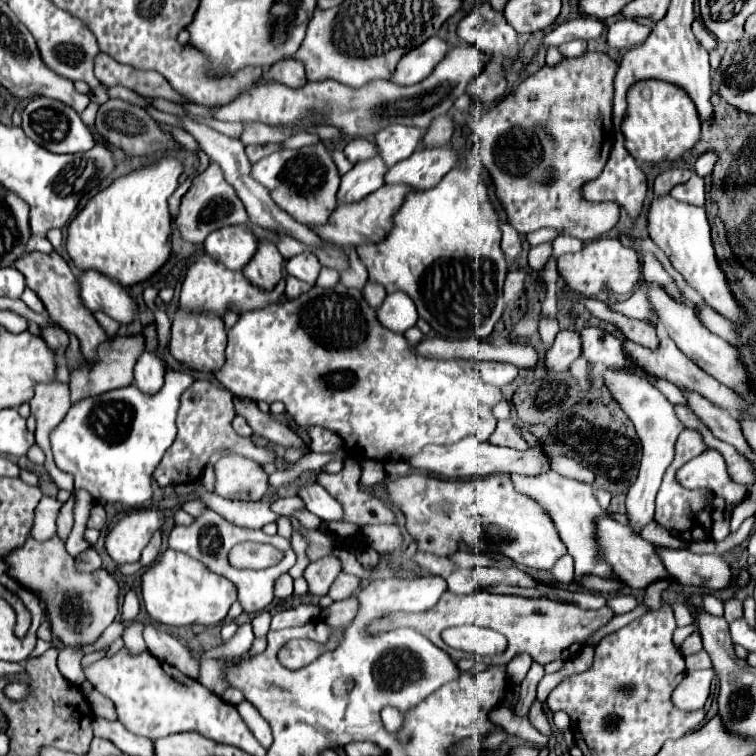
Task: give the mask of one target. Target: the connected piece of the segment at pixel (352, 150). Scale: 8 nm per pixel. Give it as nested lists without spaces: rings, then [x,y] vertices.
[[[357,137],[357,139],[351,139],[345,147],[345,155],[351,163],[361,163],[361,161],[367,161],[367,159],[373,159],[377,155],[377,147],[375,143],[371,143],[369,139],[363,139],[363,137]]]

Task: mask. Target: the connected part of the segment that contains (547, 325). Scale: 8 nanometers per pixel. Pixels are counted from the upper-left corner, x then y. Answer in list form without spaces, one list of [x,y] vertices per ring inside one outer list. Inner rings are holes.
[[[539,317],[539,333],[541,340],[547,347],[553,343],[557,333],[560,331],[560,327],[557,327],[557,321],[551,319],[551,317]],[[551,335],[551,337],[549,337]],[[547,339],[547,341],[545,341]]]

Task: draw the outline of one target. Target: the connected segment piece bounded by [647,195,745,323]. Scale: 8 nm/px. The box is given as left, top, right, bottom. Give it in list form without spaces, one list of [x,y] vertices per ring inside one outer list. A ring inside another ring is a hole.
[[[653,195],[649,203],[649,215],[647,215],[647,233],[653,239],[653,243],[671,259],[673,267],[683,275],[683,279],[701,293],[707,305],[711,305],[717,313],[731,319],[733,323],[745,317],[745,313],[739,309],[735,297],[729,291],[723,271],[719,269],[713,243],[711,243],[709,221],[703,207],[687,205],[683,201],[673,199],[671,195]]]

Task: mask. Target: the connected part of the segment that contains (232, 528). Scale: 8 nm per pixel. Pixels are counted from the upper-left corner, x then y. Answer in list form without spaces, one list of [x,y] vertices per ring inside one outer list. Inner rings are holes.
[[[205,509],[199,517],[195,517],[195,521],[193,521],[191,525],[177,525],[177,527],[171,531],[171,535],[169,535],[169,547],[175,549],[175,551],[181,551],[181,553],[195,553],[195,557],[197,557],[203,565],[207,565],[213,573],[231,579],[233,585],[239,585],[239,587],[241,587],[241,589],[239,589],[241,595],[245,595],[247,599],[259,595],[257,589],[251,589],[251,585],[271,585],[271,589],[273,589],[275,579],[277,579],[279,575],[283,575],[285,571],[289,571],[289,569],[295,565],[295,553],[291,551],[291,543],[289,543],[287,539],[283,539],[283,537],[279,537],[279,535],[269,537],[269,535],[265,535],[261,529],[255,531],[255,529],[247,529],[247,527],[237,527],[235,523],[223,519],[219,513],[215,513],[215,511],[211,511],[211,509]],[[241,541],[269,543],[269,545],[281,549],[281,551],[285,553],[285,557],[283,557],[283,561],[281,561],[279,565],[267,567],[265,571],[237,571],[237,569],[233,569],[233,567],[227,563],[227,553],[229,553],[229,549],[231,549],[233,545],[237,545],[237,543],[241,543]]]

